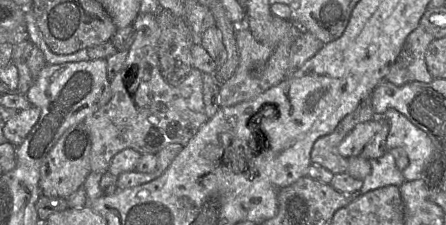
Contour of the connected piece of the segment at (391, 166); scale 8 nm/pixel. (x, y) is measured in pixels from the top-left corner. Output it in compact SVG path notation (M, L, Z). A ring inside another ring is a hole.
M388 151L379 158L370 159L371 172L363 180L360 194L388 185L400 186L405 181L402 171L395 163L395 158Z

